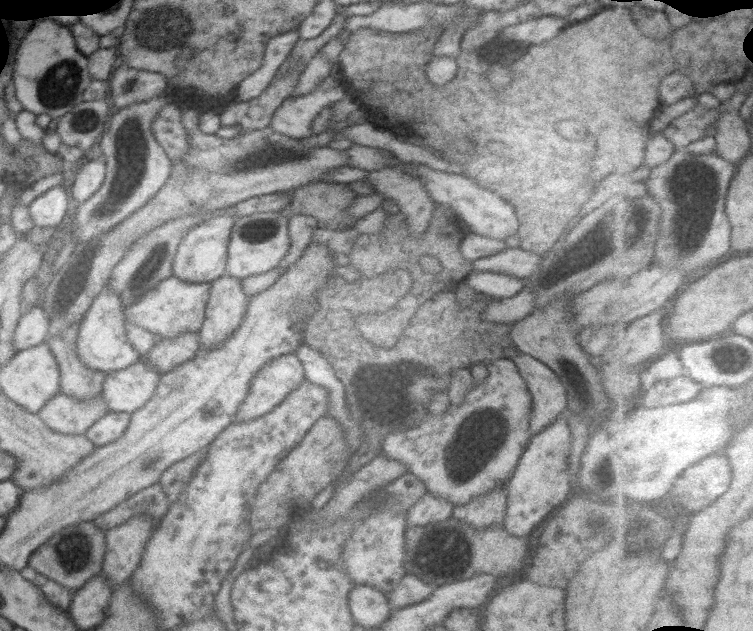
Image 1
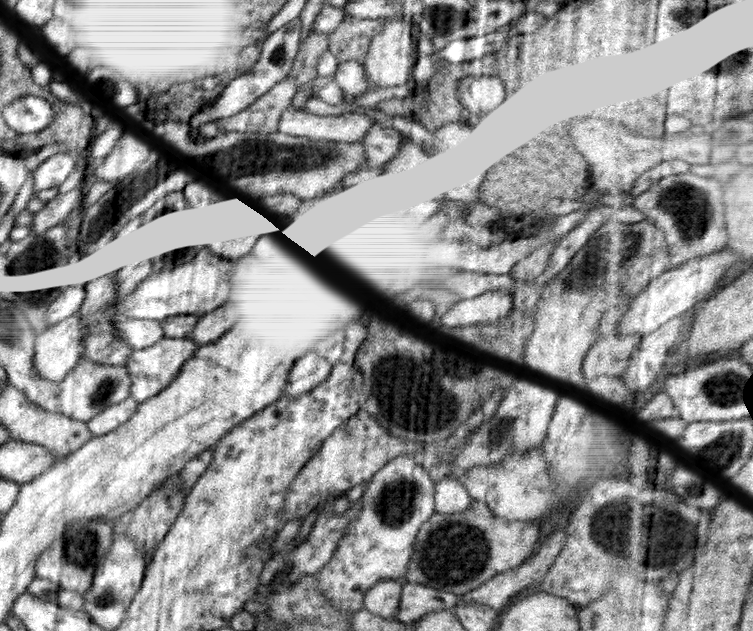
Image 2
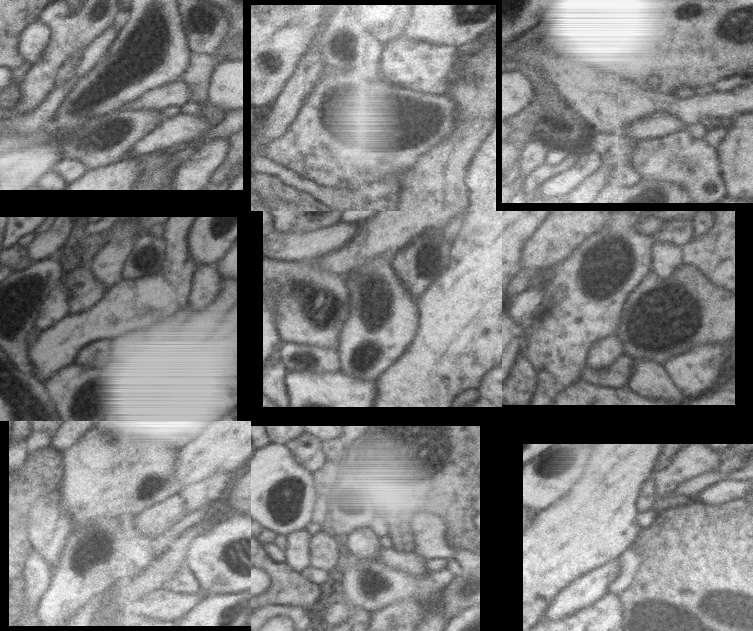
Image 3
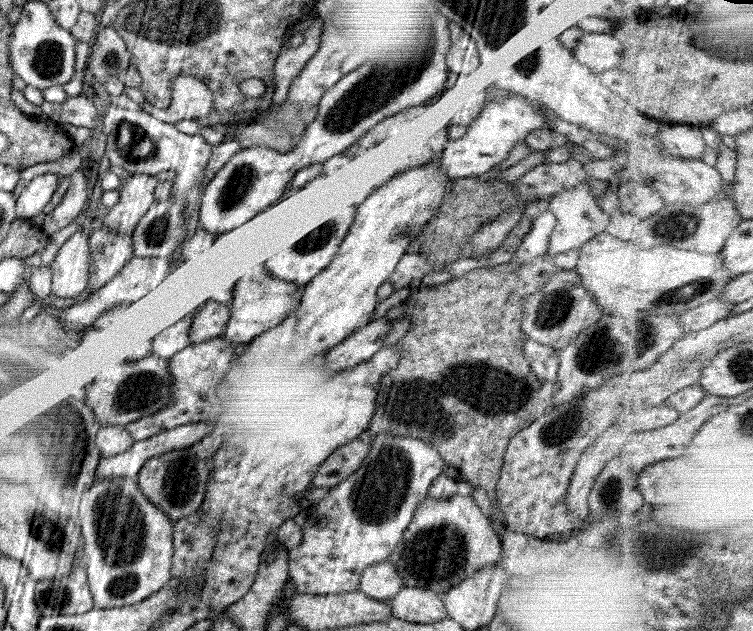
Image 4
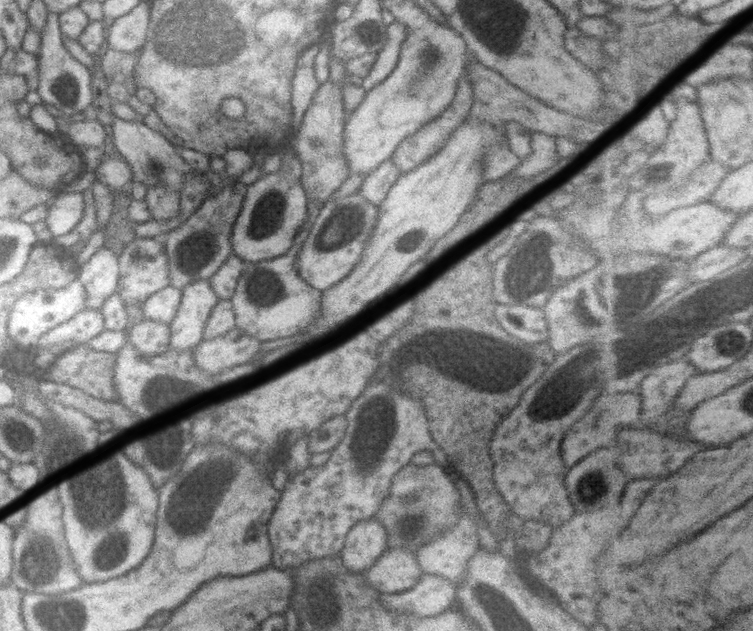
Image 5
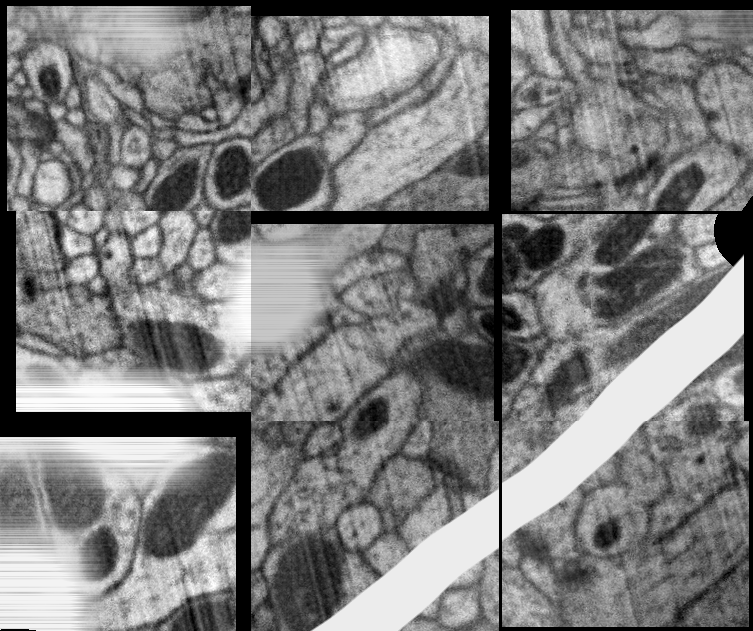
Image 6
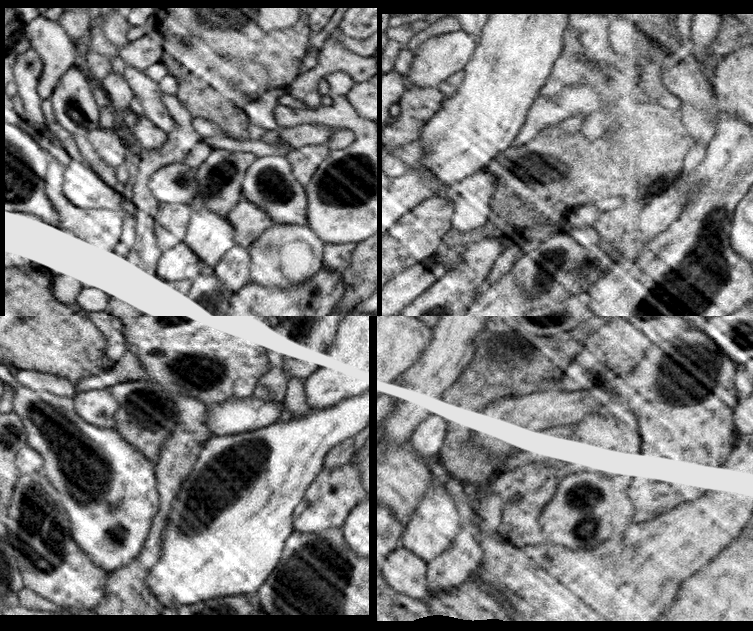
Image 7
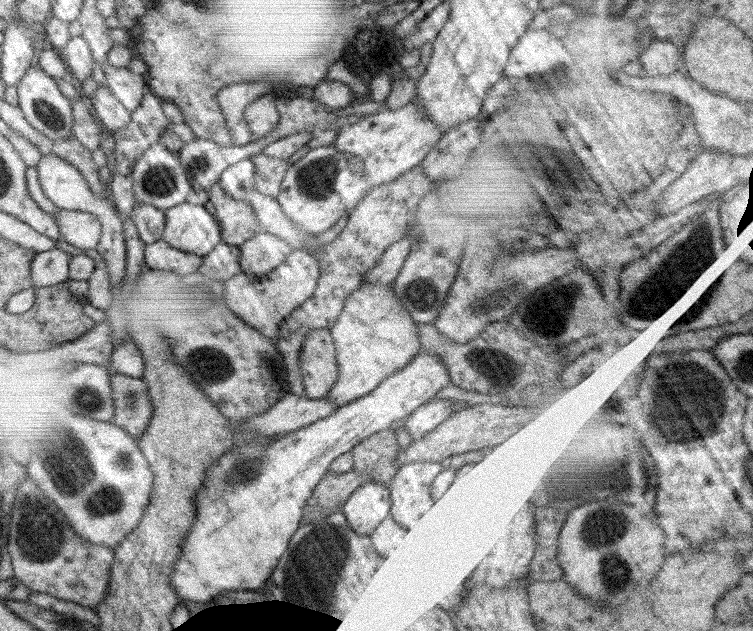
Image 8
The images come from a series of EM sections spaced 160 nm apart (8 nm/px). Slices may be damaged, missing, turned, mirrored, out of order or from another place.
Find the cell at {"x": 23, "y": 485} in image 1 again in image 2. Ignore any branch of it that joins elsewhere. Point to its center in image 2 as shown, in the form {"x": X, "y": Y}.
{"x": 25, "y": 423}

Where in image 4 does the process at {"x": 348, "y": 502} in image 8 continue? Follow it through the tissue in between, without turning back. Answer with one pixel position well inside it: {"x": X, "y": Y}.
{"x": 382, "y": 580}

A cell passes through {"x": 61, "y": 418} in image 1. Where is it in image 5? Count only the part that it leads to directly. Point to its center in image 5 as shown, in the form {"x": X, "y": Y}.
{"x": 167, "y": 391}

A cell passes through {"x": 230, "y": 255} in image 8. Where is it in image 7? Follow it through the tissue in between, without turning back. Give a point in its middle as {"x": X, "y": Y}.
{"x": 233, "y": 271}

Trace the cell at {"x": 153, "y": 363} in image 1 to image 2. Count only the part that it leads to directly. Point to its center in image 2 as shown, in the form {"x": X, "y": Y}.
{"x": 212, "y": 326}

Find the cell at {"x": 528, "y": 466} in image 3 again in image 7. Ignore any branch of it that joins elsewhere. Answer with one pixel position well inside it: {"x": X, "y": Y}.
{"x": 352, "y": 195}

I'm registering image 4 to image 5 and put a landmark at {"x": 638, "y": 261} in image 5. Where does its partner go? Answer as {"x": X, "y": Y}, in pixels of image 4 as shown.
{"x": 664, "y": 298}

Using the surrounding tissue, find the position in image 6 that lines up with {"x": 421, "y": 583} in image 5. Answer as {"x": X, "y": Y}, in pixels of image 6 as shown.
{"x": 443, "y": 613}

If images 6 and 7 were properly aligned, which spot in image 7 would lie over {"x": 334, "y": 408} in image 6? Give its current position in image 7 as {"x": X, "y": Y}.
{"x": 348, "y": 397}

